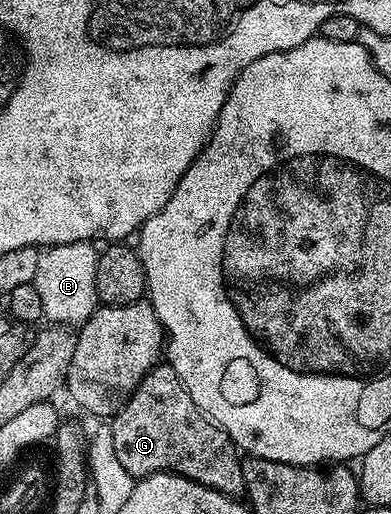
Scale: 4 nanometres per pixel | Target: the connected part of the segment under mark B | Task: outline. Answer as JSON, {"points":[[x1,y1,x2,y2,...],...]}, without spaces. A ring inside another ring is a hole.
{"points":[[91,242,67,243,41,250,34,284,42,297,43,318,49,324,83,325,96,312,98,300,94,273,97,248]]}

